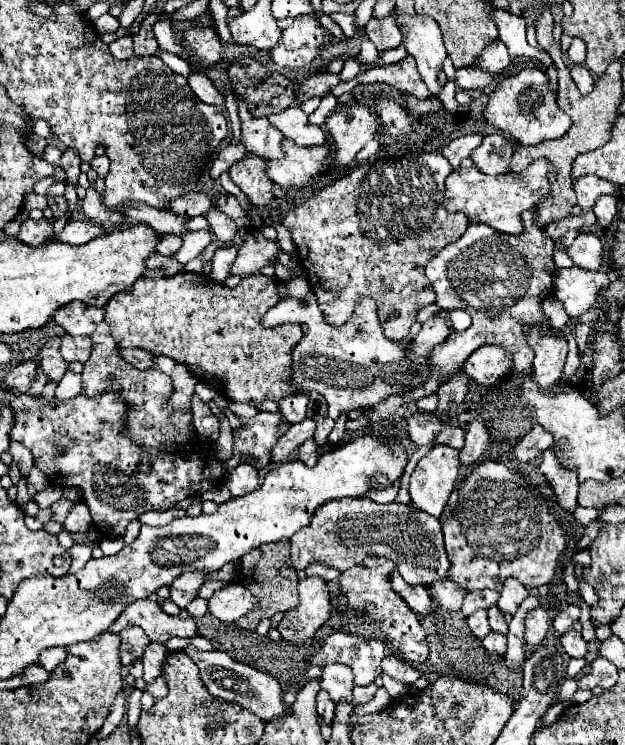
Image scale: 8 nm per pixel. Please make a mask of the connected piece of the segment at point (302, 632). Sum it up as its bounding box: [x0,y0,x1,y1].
[278,578,330,644]

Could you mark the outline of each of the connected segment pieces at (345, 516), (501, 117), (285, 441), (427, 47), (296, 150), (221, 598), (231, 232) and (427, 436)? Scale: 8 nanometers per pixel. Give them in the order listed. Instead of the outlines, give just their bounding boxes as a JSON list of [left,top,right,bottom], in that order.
[[290,498,450,586],[484,68,572,146],[272,418,316,462],[396,10,448,96],[266,138,330,186],[208,582,256,622],[204,208,238,244],[408,412,464,450]]

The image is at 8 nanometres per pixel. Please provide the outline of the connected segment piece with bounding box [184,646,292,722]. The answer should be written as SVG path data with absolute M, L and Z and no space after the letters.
M186 646L184 652L200 668L202 680L204 680L208 692L212 692L212 696L218 696L218 698L228 700L228 702L236 702L242 708L246 708L252 714L256 714L258 718L262 718L264 722L270 722L274 718L280 718L280 716L286 716L286 714L292 712L284 704L284 692L282 692L280 684L270 674L264 674L264 672L252 668L252 666L236 662L226 652L218 652L218 650L214 650L214 652L202 652L202 650L194 648L194 646Z

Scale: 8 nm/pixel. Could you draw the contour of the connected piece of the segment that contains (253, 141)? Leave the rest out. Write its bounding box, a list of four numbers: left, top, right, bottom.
[234,94,284,158]

